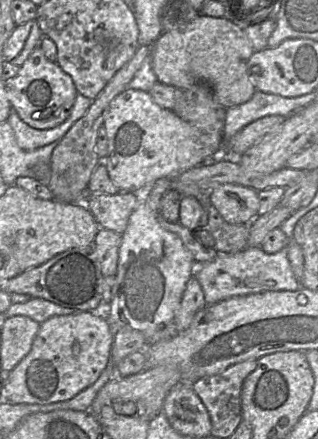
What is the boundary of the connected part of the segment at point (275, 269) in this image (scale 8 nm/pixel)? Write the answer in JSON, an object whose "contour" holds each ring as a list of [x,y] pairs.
{"contour":[[[260,246],[246,247],[236,253],[219,253],[214,259],[197,263],[194,275],[198,279],[207,305],[266,291],[296,291],[301,288],[288,260],[288,248],[268,254]]]}

